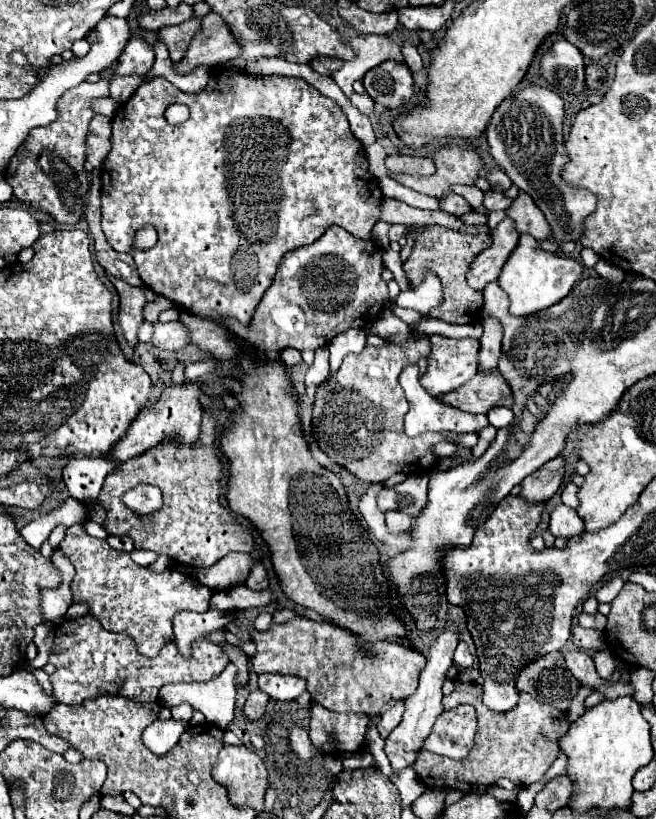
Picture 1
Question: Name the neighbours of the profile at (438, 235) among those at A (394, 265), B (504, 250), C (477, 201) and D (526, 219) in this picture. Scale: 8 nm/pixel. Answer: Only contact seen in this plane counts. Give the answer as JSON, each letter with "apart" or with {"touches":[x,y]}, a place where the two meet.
{"A":{"touches":[405,275]},"B":{"touches":[471,263]},"C":"apart","D":"apart"}

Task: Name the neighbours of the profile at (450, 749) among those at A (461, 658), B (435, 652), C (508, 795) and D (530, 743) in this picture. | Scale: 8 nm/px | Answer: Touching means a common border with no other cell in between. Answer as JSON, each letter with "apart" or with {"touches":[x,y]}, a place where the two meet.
{"A":"apart","B":{"touches":[431,729]},"C":"apart","D":{"touches":[473,737]}}

